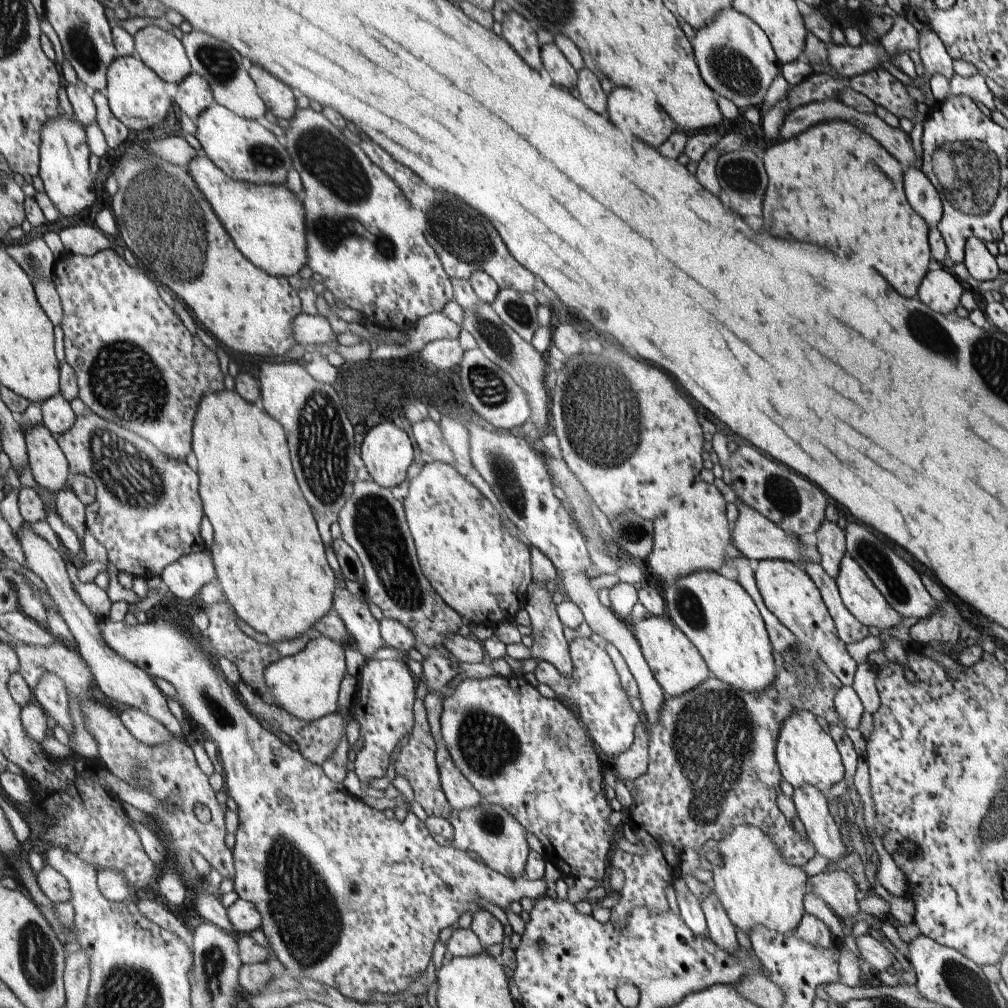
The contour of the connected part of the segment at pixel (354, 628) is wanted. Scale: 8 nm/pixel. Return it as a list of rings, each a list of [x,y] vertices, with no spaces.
[[[346,588],[334,590],[332,608],[348,629],[352,646],[366,658],[372,658],[380,648],[386,646],[379,621],[372,615],[364,596],[353,595]]]

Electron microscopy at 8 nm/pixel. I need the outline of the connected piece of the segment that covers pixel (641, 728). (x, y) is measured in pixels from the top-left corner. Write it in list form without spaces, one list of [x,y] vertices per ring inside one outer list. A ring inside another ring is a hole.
[[[639,724],[635,730],[635,740],[628,751],[615,759],[614,772],[618,779],[633,780],[647,771],[650,759],[650,731],[648,725]]]

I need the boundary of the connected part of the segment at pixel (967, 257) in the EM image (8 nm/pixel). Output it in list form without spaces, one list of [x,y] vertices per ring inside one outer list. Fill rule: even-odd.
[[[970,237],[966,240],[963,263],[970,276],[978,282],[994,280],[1001,272],[996,264],[995,256],[990,254],[985,242],[976,237]]]

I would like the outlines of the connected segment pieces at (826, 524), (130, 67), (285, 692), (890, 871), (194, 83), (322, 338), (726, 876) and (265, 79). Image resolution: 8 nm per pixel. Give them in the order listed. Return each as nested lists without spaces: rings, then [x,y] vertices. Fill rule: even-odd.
[[[825,519],[815,532],[821,565],[830,578],[835,579],[840,570],[840,562],[847,554],[846,532],[837,522]]]
[[[136,54],[116,58],[111,64],[107,71],[107,88],[104,93],[112,114],[130,130],[146,130],[160,124],[172,106],[172,100],[164,90],[164,80]]]
[[[325,635],[318,640],[312,640],[296,656],[280,657],[276,664],[272,663],[272,668],[268,668],[266,672],[268,692],[261,697],[264,702],[286,710],[289,715],[296,716],[304,722],[314,722],[338,710],[338,692],[344,672],[344,650],[340,642],[326,638]]]
[[[873,840],[874,852],[879,856],[879,868],[876,872],[875,880],[878,881],[883,888],[886,888],[892,896],[906,896],[908,892],[908,882],[902,870],[898,868],[891,854],[888,854],[886,848],[879,840]]]
[[[194,72],[175,86],[173,99],[181,112],[192,121],[198,118],[200,112],[206,111],[215,103],[212,88],[208,86],[207,80]]]
[[[300,314],[292,324],[292,332],[298,344],[328,344],[337,339],[329,320],[322,315]]]
[[[747,826],[743,830],[732,832],[726,839],[717,842],[716,850],[722,858],[723,866],[714,866],[715,869],[711,870],[712,886],[732,924],[747,935],[754,926],[766,926],[776,932],[792,933],[801,918],[806,916],[803,898],[807,892],[806,883],[809,882],[809,877],[802,866],[788,864],[772,838],[756,826]]]
[[[250,66],[249,75],[255,82],[260,98],[264,101],[266,108],[277,118],[290,120],[296,112],[296,99],[294,92],[280,82],[272,73],[266,72],[260,66]]]

